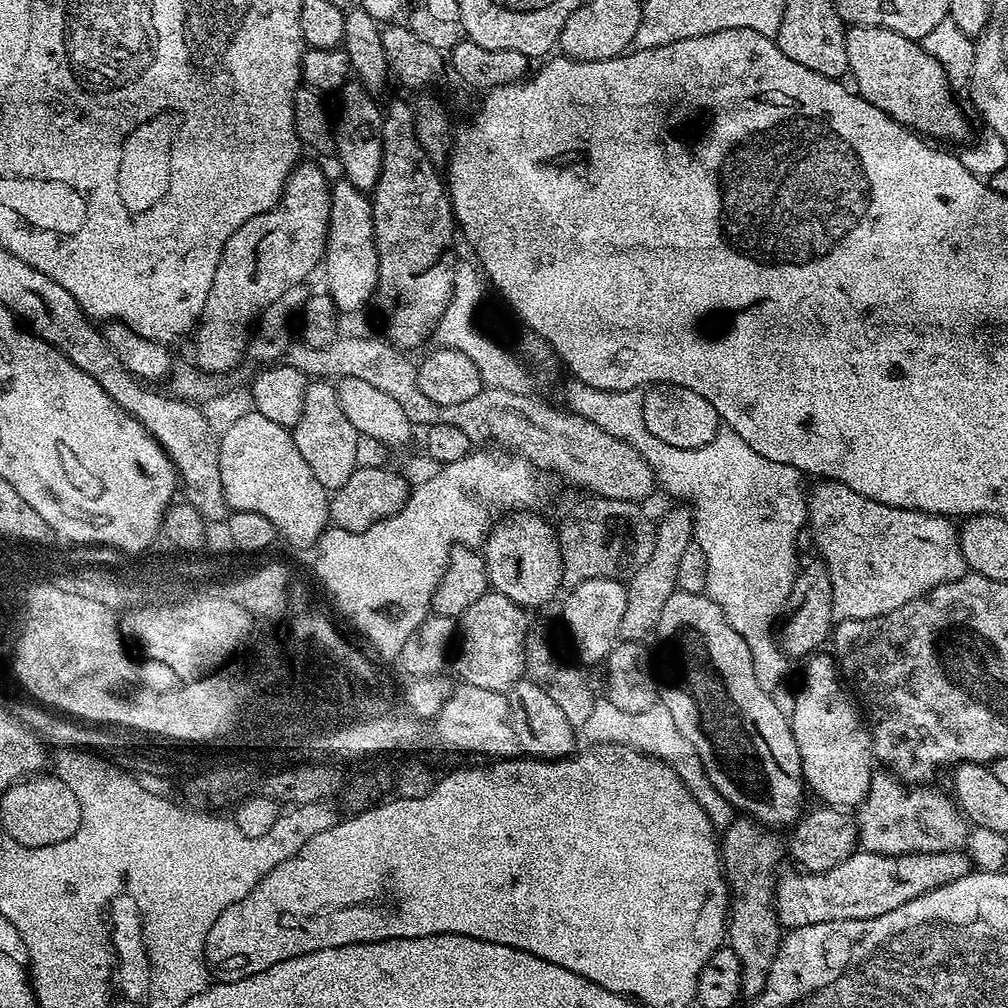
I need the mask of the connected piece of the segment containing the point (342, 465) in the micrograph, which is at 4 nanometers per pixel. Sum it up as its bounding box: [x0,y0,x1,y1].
[291,379,360,490]

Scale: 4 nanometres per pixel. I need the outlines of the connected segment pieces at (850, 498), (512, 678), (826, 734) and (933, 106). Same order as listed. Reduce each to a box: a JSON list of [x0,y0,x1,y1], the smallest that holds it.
[[806,479,969,621],[450,590,532,695],[791,650,874,810],[844,24,969,141]]

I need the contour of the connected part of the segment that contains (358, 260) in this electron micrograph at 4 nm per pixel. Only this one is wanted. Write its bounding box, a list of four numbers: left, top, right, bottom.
[322,178,378,314]

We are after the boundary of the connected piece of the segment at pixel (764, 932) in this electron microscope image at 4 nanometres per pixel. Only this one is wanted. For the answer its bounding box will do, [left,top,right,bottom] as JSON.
[722,818,786,998]

